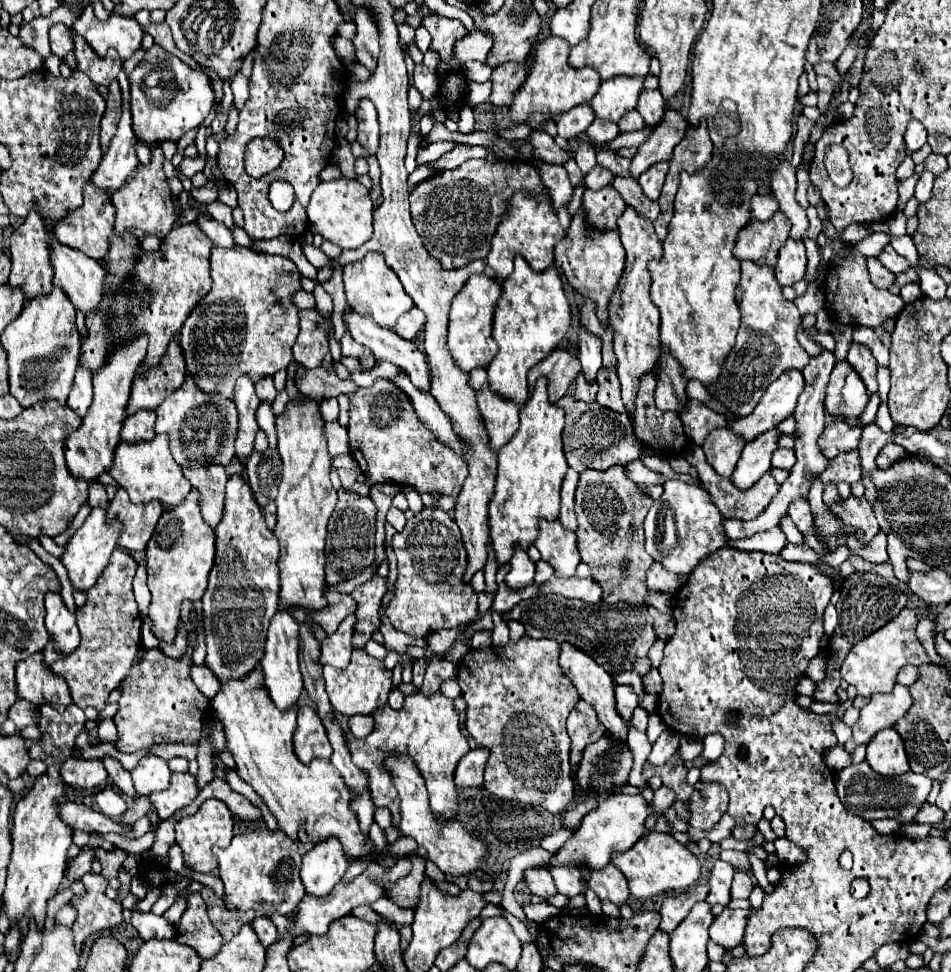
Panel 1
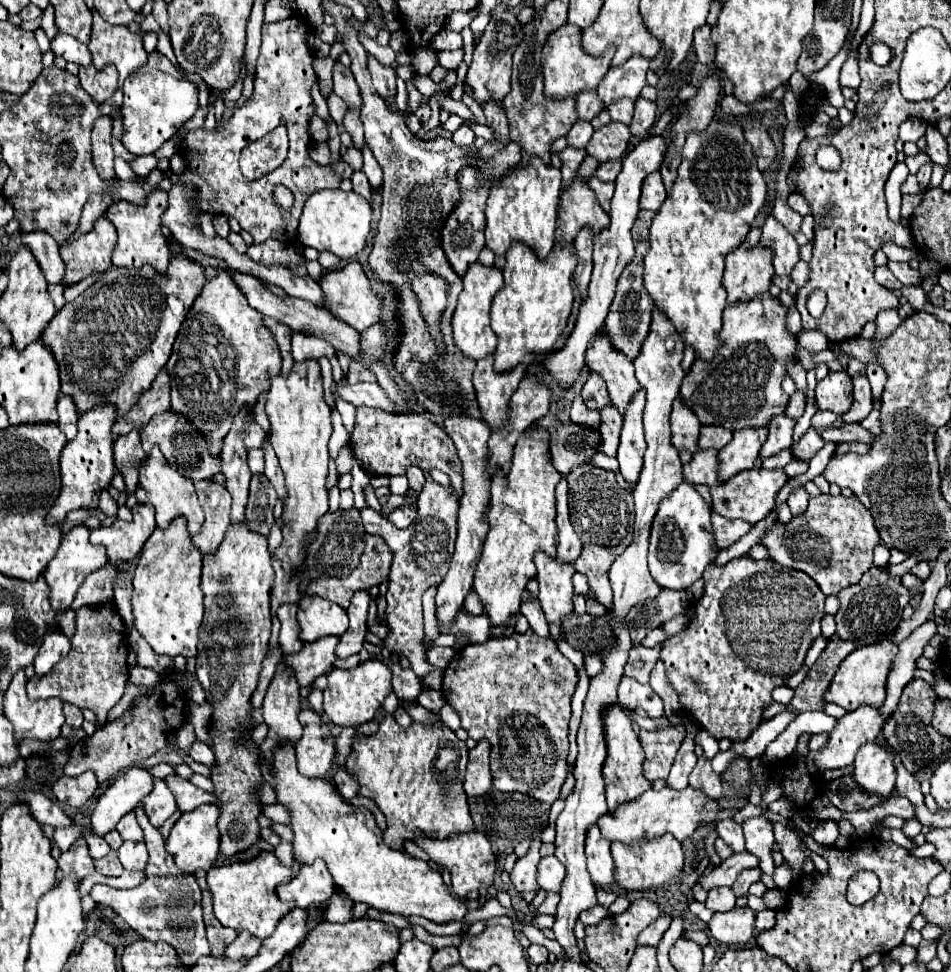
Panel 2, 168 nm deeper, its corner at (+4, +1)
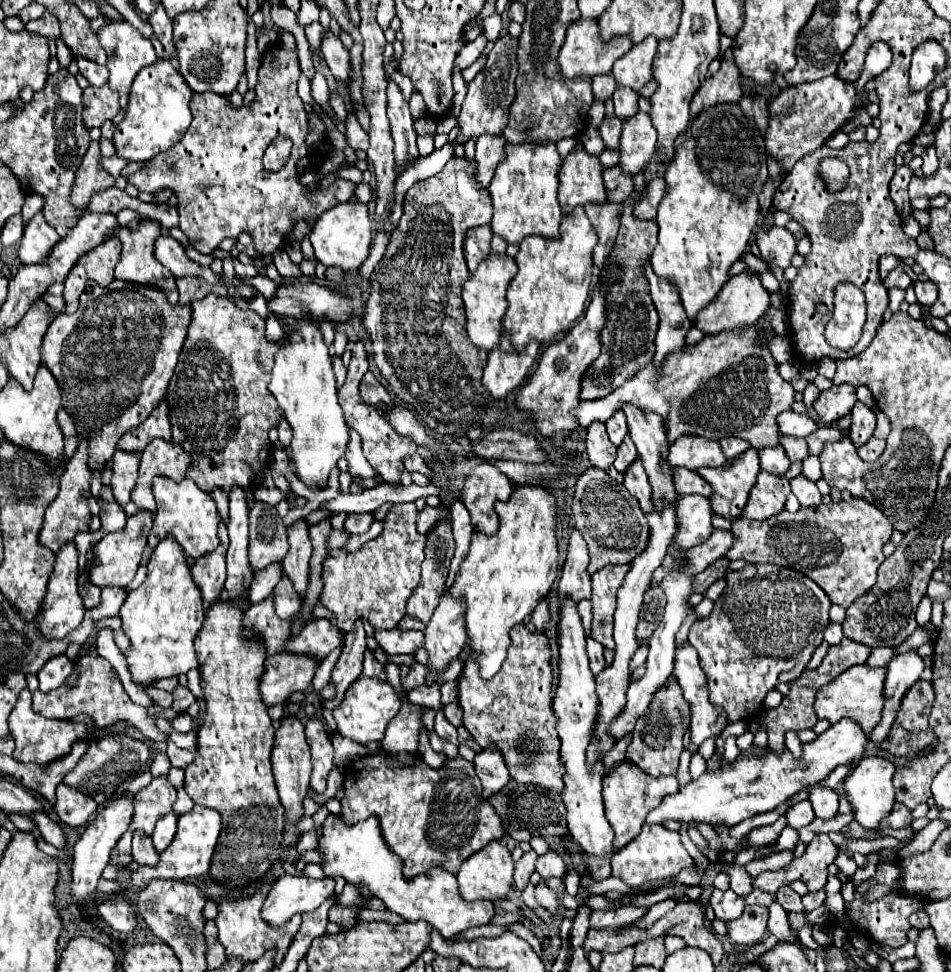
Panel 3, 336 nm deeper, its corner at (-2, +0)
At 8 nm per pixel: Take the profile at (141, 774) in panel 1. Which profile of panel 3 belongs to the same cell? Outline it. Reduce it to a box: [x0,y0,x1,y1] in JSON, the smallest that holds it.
[71,795,133,901]

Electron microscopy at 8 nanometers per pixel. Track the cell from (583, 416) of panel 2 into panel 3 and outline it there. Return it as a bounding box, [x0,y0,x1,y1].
[587,423,617,469]

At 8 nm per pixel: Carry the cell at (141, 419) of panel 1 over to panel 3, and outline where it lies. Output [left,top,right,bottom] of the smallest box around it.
[111,449,139,507]

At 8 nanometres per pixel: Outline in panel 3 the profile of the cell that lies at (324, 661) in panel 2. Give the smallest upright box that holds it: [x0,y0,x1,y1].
[259,653,319,707]

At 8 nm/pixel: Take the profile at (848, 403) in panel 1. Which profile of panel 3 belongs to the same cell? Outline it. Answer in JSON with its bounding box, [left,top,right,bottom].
[813,385,857,423]

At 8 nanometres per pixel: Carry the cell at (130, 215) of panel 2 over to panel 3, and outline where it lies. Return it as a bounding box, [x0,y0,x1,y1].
[115,221,179,305]

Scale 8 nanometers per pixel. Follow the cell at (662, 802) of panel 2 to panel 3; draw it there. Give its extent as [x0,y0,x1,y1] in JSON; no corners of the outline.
[647,719,867,825]

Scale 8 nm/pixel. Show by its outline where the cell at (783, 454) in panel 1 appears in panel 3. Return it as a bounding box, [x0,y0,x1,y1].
[759,445,791,475]

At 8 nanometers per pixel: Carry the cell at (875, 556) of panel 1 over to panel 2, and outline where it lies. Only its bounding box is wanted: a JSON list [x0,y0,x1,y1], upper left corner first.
[873,544,890,566]

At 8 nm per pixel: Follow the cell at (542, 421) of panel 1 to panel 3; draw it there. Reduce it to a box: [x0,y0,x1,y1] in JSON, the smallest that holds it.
[449,487,557,681]

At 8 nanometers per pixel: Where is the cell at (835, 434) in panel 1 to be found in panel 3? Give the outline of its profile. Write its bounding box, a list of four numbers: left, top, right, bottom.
[779,435,807,463]

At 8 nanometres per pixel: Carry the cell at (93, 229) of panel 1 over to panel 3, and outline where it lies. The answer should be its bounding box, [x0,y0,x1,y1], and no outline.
[65,237,121,313]

